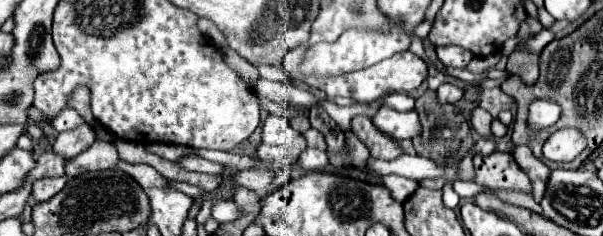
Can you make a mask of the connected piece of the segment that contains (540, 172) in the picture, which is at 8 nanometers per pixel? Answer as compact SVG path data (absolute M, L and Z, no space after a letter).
M526 145L514 147L512 157L518 161L518 165L520 165L520 167L524 169L524 173L530 177L530 181L532 181L532 185L534 185L534 199L536 199L536 203L540 203L542 197L544 197L548 179L550 179L550 169L548 169L540 159L536 159Z

